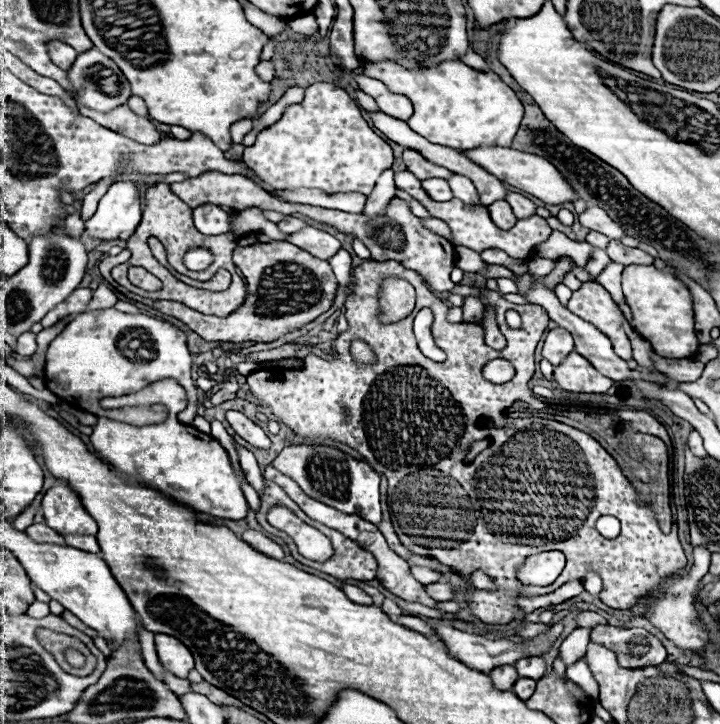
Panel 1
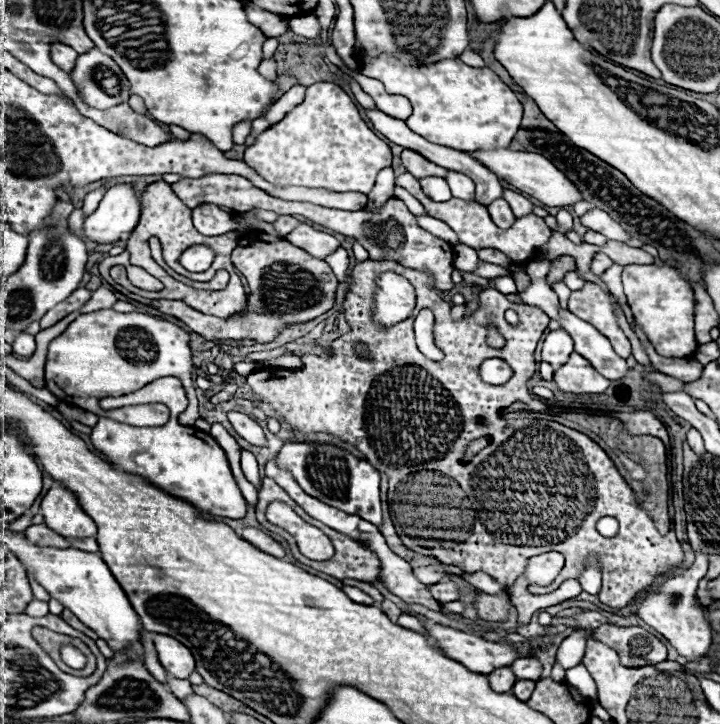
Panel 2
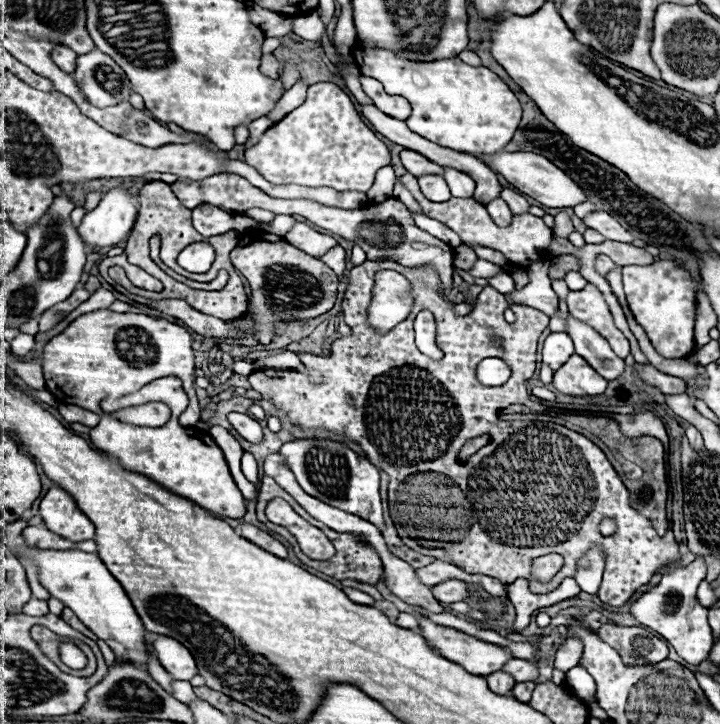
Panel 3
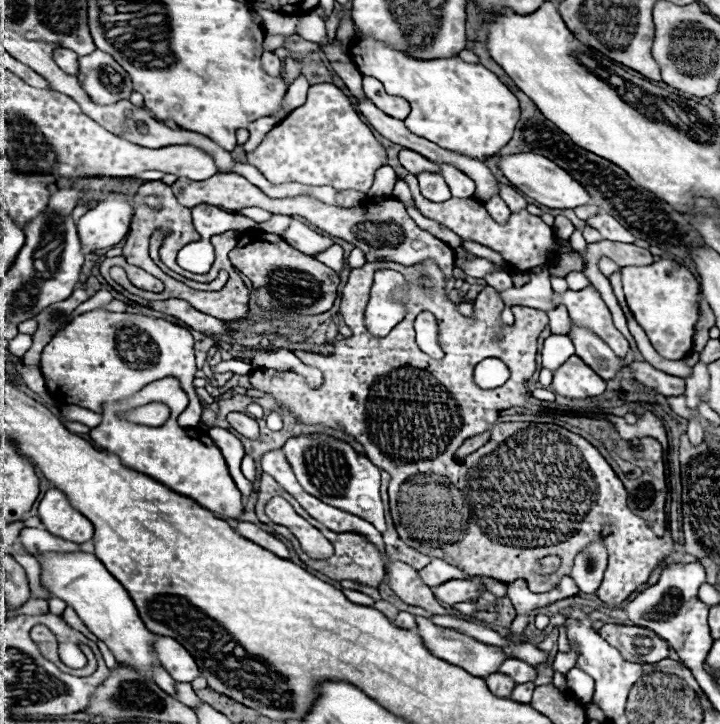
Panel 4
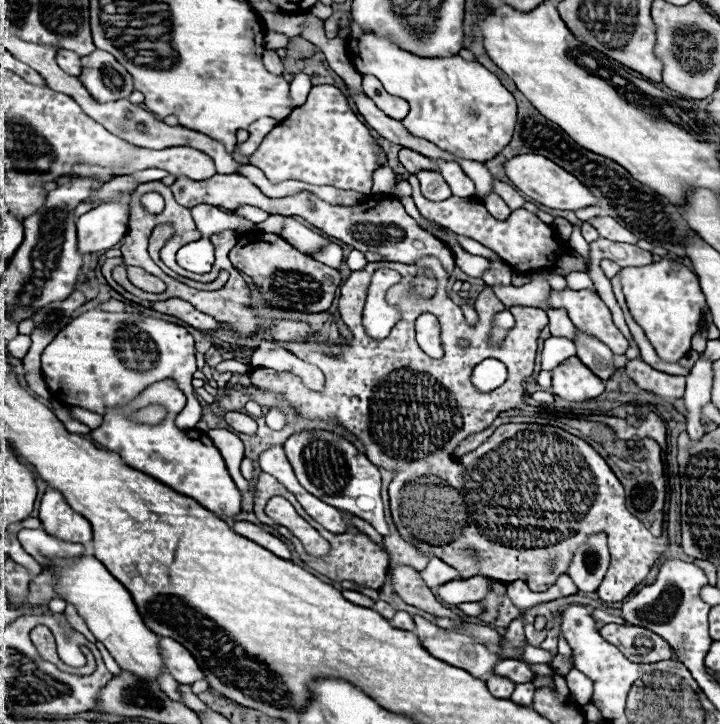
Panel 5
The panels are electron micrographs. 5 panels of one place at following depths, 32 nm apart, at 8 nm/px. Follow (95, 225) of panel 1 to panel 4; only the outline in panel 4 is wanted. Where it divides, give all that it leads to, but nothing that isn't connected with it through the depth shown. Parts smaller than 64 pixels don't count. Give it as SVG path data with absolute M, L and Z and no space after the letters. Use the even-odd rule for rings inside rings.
M110 192L96 208L88 210L78 222L84 252L112 248L128 236L134 202L124 192Z

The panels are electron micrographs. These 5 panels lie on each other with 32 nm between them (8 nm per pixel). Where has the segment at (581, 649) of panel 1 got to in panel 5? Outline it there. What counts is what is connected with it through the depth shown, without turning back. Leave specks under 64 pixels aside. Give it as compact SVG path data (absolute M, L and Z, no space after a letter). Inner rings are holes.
M556 654L556 658L552 660L552 668L554 668L554 672L566 676L570 672L570 668L572 668L572 662L574 662L572 658L564 658L562 654Z

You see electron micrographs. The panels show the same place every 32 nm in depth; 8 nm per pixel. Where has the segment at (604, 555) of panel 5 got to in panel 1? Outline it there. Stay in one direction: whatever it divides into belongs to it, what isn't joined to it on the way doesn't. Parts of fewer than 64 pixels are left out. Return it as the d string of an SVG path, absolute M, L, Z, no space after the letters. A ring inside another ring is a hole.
M588 572L588 576L584 576L580 582L582 582L584 588L586 588L590 594L594 594L594 596L602 592L602 580L600 580L600 576L598 576L596 572Z

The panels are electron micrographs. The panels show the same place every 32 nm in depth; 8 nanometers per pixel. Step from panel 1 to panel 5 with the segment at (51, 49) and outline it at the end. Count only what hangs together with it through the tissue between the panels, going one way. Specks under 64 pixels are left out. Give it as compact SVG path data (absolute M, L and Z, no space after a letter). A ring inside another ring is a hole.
M58 50L56 52L56 62L58 66L68 72L70 76L78 76L80 74L80 56L76 56L74 52L68 50Z

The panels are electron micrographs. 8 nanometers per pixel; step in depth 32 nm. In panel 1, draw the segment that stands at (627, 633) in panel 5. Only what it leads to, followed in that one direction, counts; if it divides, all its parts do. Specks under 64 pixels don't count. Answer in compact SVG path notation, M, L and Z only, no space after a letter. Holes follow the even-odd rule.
M598 624L592 628L590 642L612 650L618 658L618 664L624 668L646 668L666 662L666 648L662 642L642 628L624 630L608 624Z

